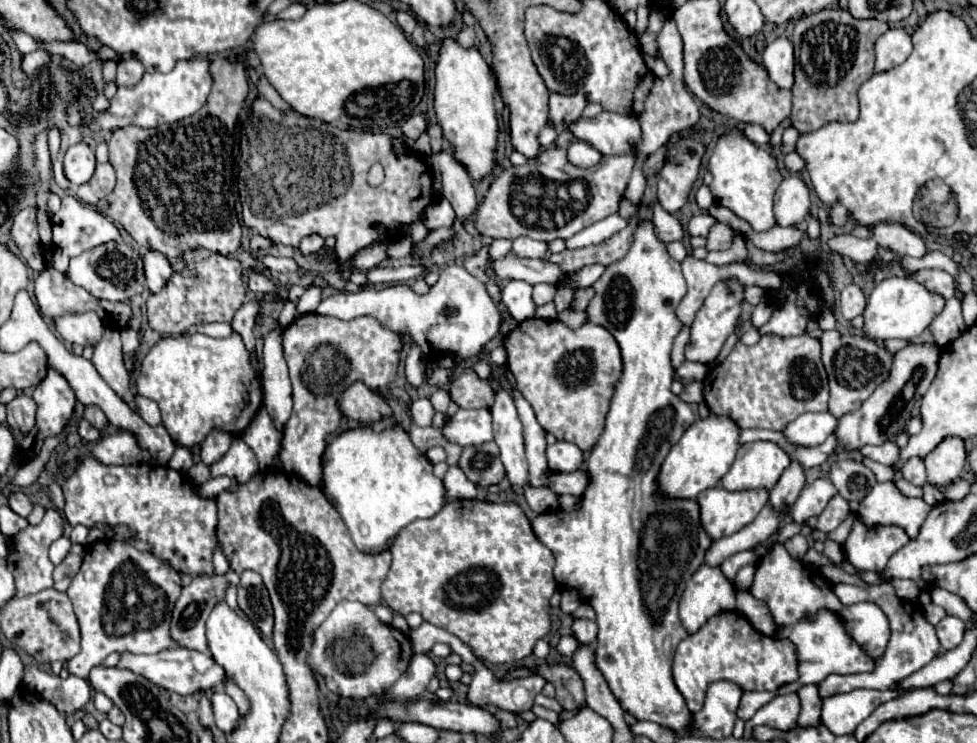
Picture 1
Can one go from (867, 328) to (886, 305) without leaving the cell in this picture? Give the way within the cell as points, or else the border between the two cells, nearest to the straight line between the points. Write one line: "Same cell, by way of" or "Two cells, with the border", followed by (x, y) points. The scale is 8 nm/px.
Same cell, by way of (890, 319)

